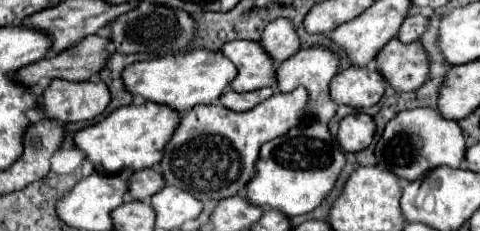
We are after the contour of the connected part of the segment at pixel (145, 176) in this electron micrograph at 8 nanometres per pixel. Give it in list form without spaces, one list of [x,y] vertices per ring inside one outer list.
[[[146,168],[130,176],[128,194],[136,202],[148,202],[148,198],[152,198],[152,194],[156,194],[162,186],[164,186],[164,180],[160,178],[160,172]]]

